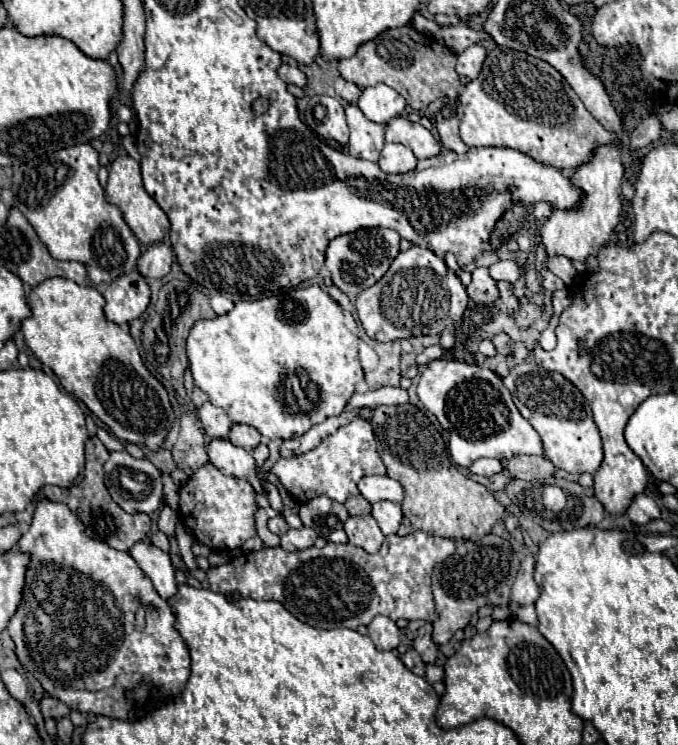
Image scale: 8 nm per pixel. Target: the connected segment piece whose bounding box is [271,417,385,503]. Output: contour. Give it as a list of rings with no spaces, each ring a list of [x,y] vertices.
[[[357,417],[345,427],[339,427],[337,433],[329,435],[317,449],[297,455],[293,459],[279,459],[271,469],[281,485],[297,499],[299,503],[305,503],[313,497],[325,495],[329,499],[335,499],[339,503],[345,503],[345,499],[355,497],[359,493],[357,481],[365,475],[385,475],[385,465],[381,463],[381,457],[375,449],[375,435],[371,429],[371,423],[363,417]]]

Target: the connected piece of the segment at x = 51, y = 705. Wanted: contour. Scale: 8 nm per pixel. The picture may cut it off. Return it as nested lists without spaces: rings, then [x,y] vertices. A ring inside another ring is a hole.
[[[45,695],[39,703],[41,713],[45,719],[59,719],[59,717],[69,717],[69,707],[65,707],[65,703],[57,703],[57,699],[51,699],[49,695]]]

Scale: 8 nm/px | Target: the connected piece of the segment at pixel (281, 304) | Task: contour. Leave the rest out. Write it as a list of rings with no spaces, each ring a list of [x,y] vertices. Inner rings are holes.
[[[311,285],[291,289],[279,297],[237,301],[233,311],[225,315],[199,319],[187,337],[187,357],[197,387],[207,393],[213,405],[223,407],[233,423],[251,425],[267,439],[293,439],[345,409],[355,385],[363,379],[357,343],[359,337],[345,325],[341,307],[319,285]],[[299,313],[301,319],[295,321],[295,315]],[[301,375],[309,379],[309,385],[315,385],[317,393],[313,387],[301,389]],[[305,397],[311,399],[309,405],[303,405]]]

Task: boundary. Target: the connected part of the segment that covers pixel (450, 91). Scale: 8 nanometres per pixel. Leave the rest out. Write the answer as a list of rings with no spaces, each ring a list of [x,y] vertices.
[[[405,25],[383,31],[373,41],[361,45],[353,57],[341,59],[339,73],[345,81],[355,83],[361,89],[377,83],[385,83],[393,87],[397,93],[401,93],[409,107],[423,111],[435,99],[441,97],[457,99],[461,81],[455,71],[455,61],[457,55],[451,53],[443,43],[419,33],[411,25]]]

